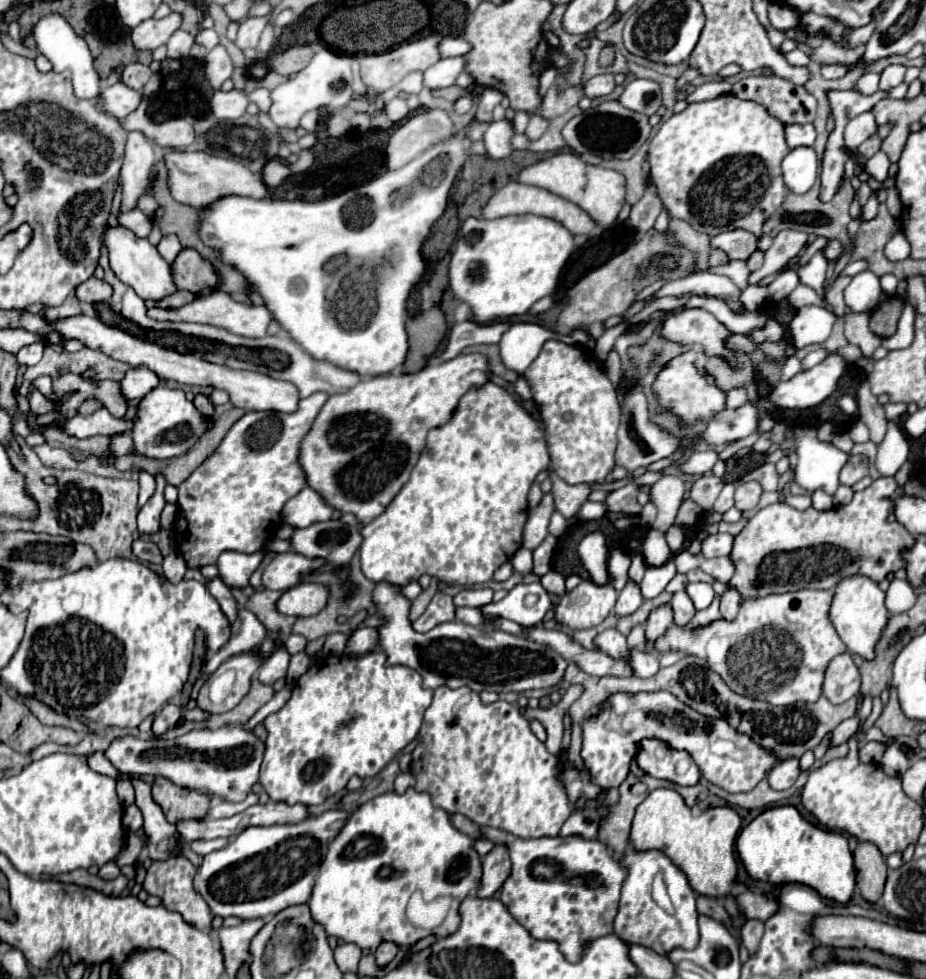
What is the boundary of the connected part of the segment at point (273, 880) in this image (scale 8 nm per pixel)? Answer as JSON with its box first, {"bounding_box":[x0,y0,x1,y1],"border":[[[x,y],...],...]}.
{"bounding_box":[194,810,349,918],"border":[[[329,810],[319,816],[307,816],[297,824],[251,826],[229,842],[229,846],[203,858],[194,877],[194,889],[205,898],[211,912],[221,918],[265,918],[287,906],[305,904],[311,898],[313,882],[325,860],[327,846],[339,834],[347,818],[349,814],[343,810]]]}

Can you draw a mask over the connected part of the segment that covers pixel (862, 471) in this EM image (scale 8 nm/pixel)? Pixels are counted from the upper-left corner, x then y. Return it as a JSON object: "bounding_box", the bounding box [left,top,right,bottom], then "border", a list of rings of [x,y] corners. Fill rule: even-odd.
{"bounding_box":[841,456,869,486],"border":[[[849,456],[849,462],[841,470],[841,484],[853,486],[857,480],[867,476],[869,462],[865,456]]]}

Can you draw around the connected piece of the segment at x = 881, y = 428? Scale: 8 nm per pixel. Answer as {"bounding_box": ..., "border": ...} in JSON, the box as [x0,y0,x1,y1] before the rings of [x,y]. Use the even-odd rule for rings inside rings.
{"bounding_box":[857,382,887,444],"border":[[[863,382],[859,386],[857,404],[859,404],[859,420],[865,422],[867,428],[871,430],[871,442],[881,444],[885,438],[885,432],[887,432],[887,418],[883,412],[883,406],[871,394],[867,382]]]}

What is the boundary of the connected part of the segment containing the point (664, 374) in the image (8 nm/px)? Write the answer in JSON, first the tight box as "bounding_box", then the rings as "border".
{"bounding_box":[653,352,725,422],"border":[[[685,352],[677,358],[673,358],[657,376],[653,384],[653,392],[657,394],[661,406],[673,414],[679,414],[683,422],[695,422],[695,420],[709,420],[713,418],[719,410],[725,408],[725,394],[713,384],[711,378],[701,376],[699,370],[695,368],[697,354],[695,352]]]}

